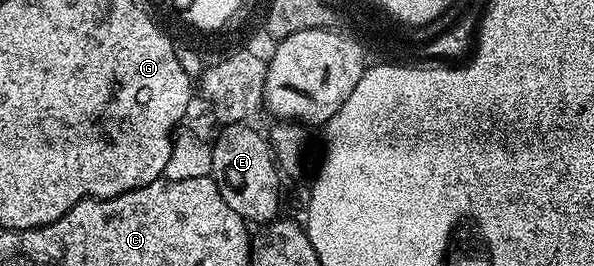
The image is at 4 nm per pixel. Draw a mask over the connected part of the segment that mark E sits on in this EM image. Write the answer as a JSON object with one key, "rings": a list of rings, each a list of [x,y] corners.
{"rings":[[[244,122],[231,123],[220,128],[221,136],[213,143],[211,177],[223,201],[227,201],[227,205],[231,205],[231,209],[235,209],[241,219],[250,224],[264,225],[278,214],[277,206],[281,203],[281,183],[277,180],[278,163],[273,158],[268,138],[249,126],[248,122]]]}

